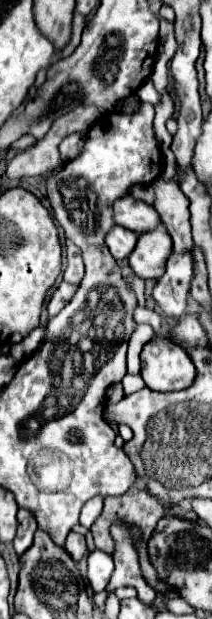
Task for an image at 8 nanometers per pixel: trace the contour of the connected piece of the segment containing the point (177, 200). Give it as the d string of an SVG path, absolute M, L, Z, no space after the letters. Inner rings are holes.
M157 178L155 188L155 210L161 216L161 222L167 226L173 238L173 254L185 254L193 248L191 224L189 224L189 200L181 192L175 180Z

